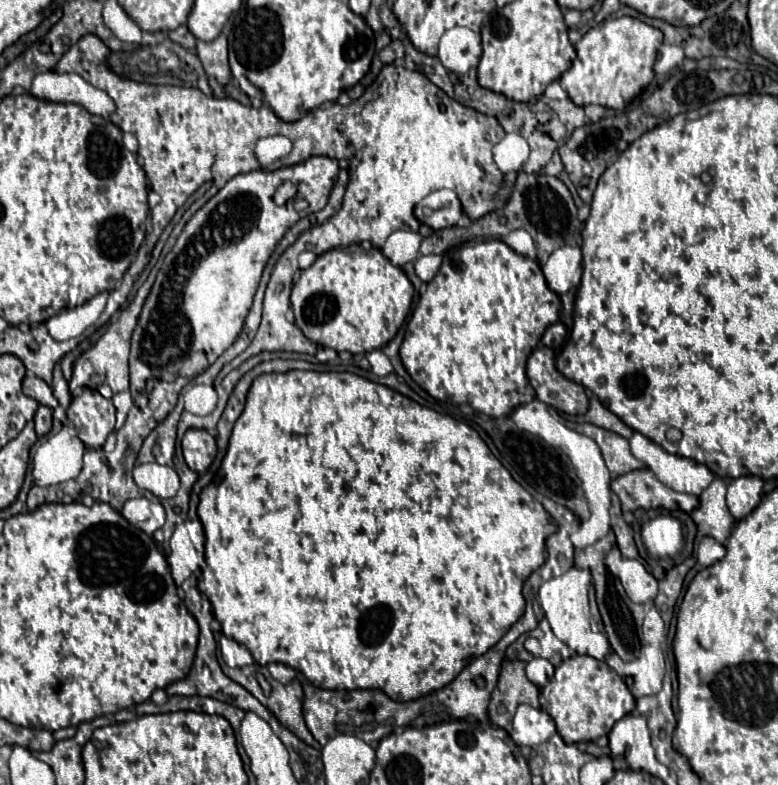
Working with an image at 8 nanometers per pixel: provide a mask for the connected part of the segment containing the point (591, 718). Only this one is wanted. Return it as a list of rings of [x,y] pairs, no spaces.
[[[574,655],[564,659],[550,681],[546,713],[554,719],[558,733],[566,743],[594,741],[606,735],[612,725],[634,709],[634,697],[622,677],[612,671],[606,661],[588,655]]]

